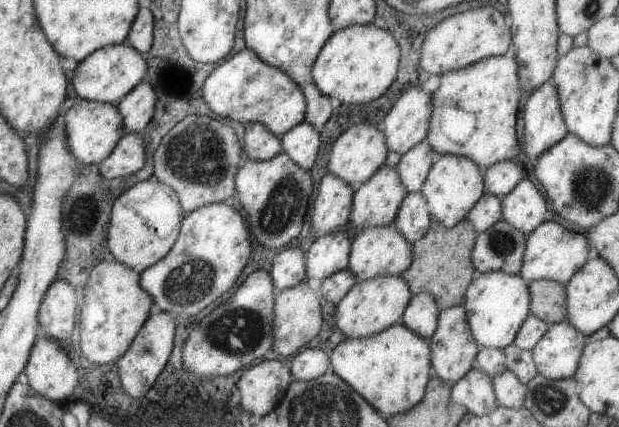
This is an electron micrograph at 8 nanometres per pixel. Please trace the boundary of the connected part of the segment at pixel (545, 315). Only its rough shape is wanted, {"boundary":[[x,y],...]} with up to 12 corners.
{"boundary":[[555,280],[528,284],[530,313],[565,321],[566,288]]}

